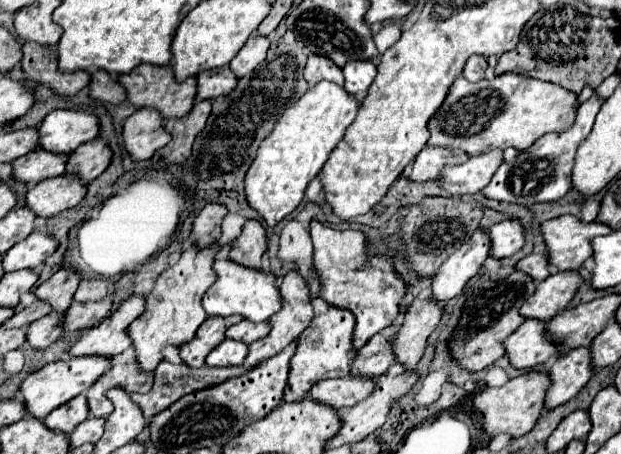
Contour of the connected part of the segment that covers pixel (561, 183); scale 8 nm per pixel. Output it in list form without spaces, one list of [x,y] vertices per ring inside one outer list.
[[[594,93],[588,101],[580,105],[580,113],[576,119],[576,125],[570,131],[562,133],[548,133],[542,135],[530,149],[518,151],[514,147],[504,151],[504,163],[494,173],[490,185],[484,187],[484,195],[496,201],[506,203],[520,203],[520,205],[532,205],[532,203],[550,203],[562,199],[572,189],[572,167],[576,161],[576,151],[580,143],[590,135],[596,113],[600,111],[604,99]]]

